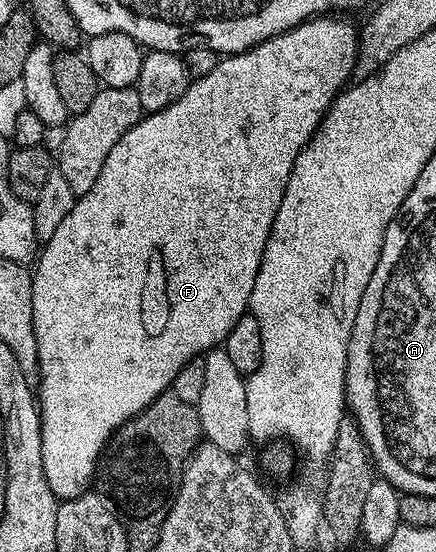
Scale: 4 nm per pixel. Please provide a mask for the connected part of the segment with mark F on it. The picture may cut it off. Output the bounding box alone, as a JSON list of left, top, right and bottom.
[32,16,359,500]

